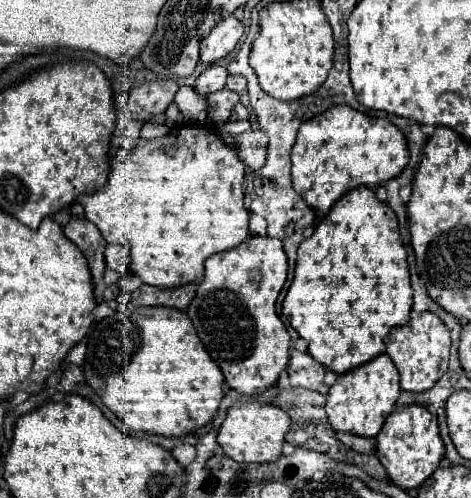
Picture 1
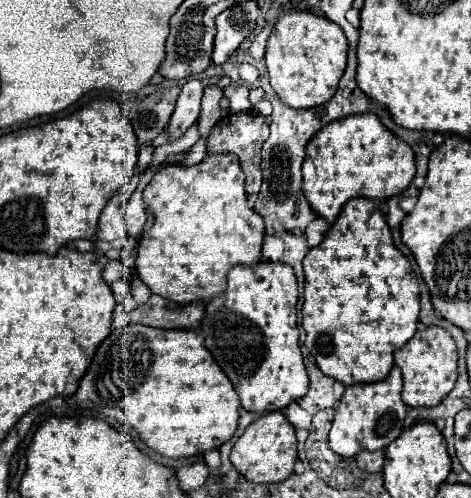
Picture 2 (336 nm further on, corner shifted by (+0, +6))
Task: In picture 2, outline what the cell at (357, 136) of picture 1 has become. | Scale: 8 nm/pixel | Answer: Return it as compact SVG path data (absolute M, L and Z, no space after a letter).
M365 112L357 116L345 116L341 120L333 120L333 124L327 124L309 140L305 148L305 160L303 160L303 194L309 200L311 208L325 218L329 224L337 218L343 204L351 198L365 196L371 200L377 198L391 198L399 192L403 192L415 176L415 154L409 144L399 140L393 132L389 132L377 114Z

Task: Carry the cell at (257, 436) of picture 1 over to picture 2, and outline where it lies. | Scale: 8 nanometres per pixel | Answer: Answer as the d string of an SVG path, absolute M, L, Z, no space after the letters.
M277 410L261 414L239 436L231 450L231 464L251 482L283 482L297 460L297 438L291 422Z

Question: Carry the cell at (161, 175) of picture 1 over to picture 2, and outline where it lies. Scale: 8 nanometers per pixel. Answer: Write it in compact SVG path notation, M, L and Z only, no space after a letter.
M207 154L203 162L193 166L167 166L151 178L143 190L143 202L153 214L153 226L143 234L137 250L136 275L151 288L153 294L169 296L177 304L193 300L211 300L227 288L227 272L235 264L255 264L261 260L261 244L265 226L261 216L247 206L245 174L237 156Z

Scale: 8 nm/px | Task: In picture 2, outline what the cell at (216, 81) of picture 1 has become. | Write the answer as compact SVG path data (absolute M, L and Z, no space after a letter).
M189 80L183 84L181 94L177 98L175 112L169 120L171 140L181 138L185 130L197 122L201 112L201 96L203 96L203 84L199 80Z

